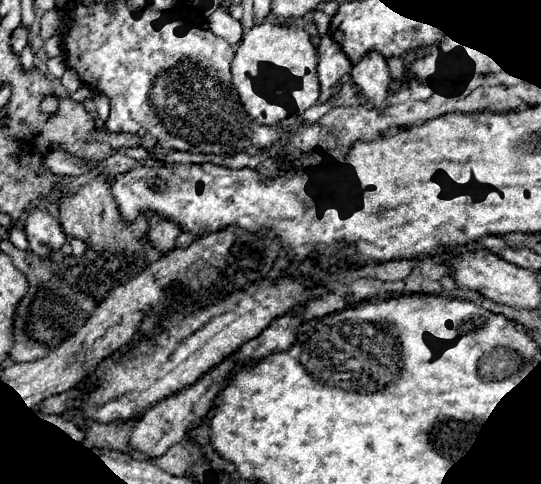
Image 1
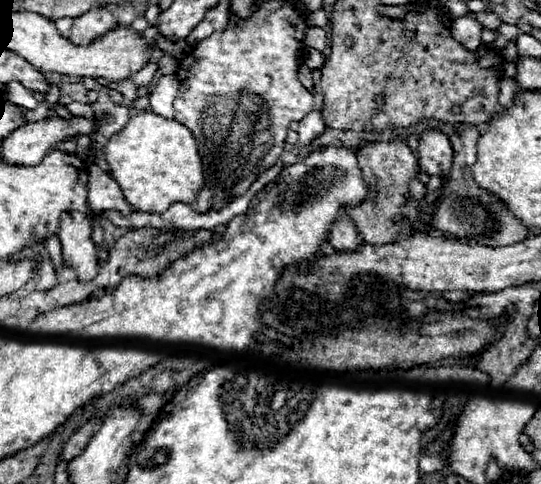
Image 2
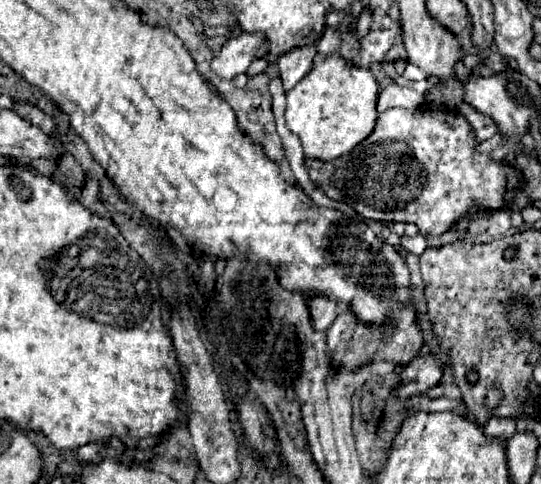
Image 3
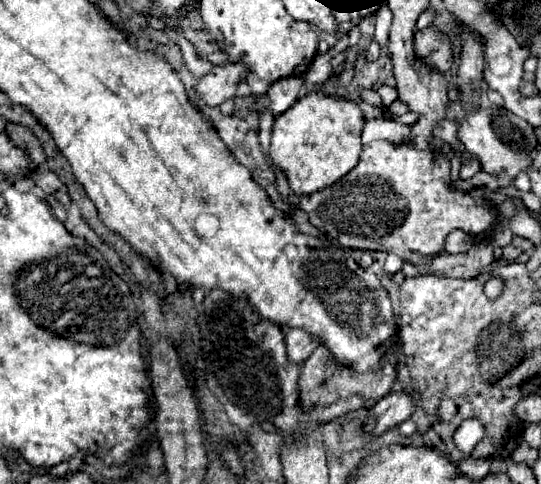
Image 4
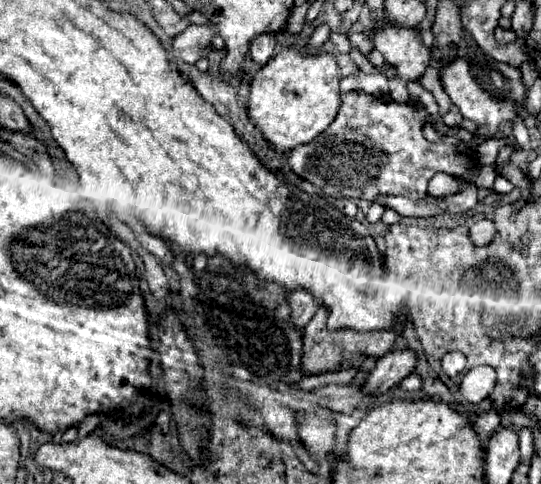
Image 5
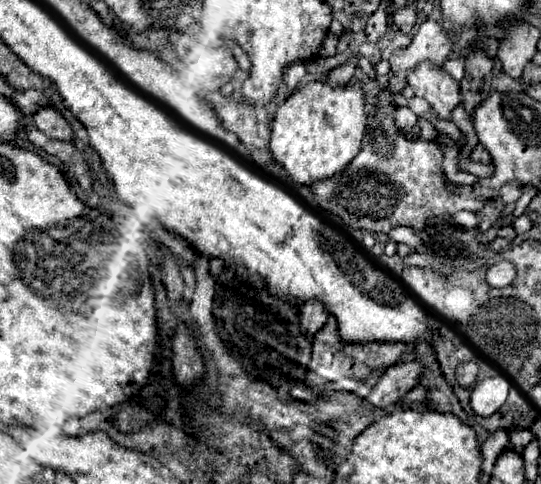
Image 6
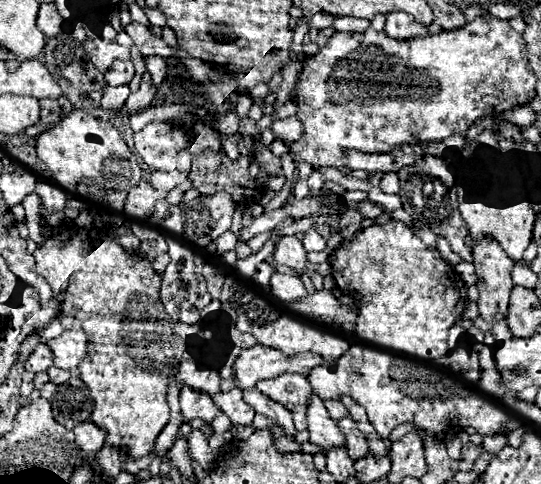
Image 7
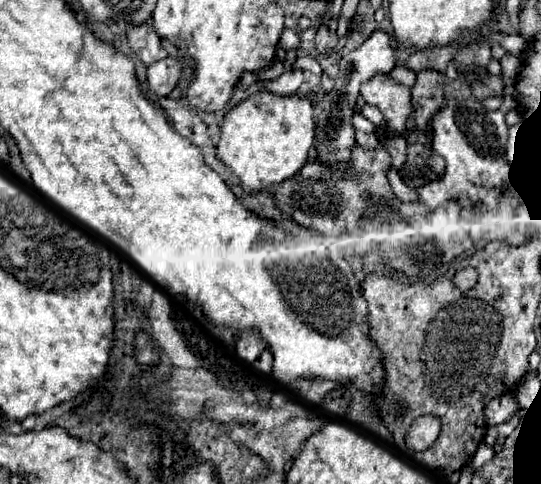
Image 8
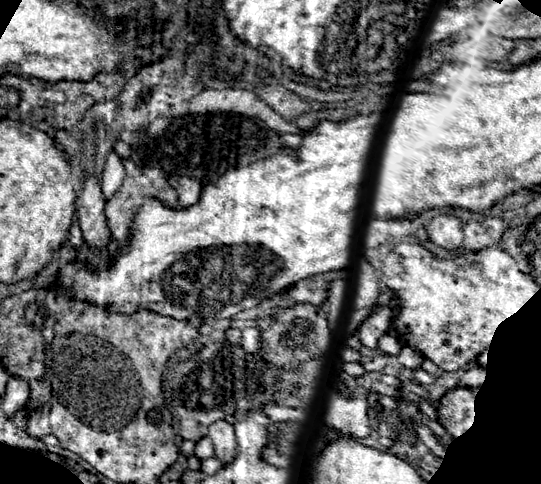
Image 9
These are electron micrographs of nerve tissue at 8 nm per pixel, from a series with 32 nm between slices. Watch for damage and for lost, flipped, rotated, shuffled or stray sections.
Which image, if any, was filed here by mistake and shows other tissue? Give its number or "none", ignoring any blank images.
7

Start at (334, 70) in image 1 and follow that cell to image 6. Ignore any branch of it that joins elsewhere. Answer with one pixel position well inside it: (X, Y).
(293, 75)

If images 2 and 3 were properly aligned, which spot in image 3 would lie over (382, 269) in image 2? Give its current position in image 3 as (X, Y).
(306, 352)

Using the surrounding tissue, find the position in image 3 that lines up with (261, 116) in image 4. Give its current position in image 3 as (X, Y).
(274, 90)

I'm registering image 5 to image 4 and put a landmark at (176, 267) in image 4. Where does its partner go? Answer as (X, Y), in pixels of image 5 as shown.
(178, 227)

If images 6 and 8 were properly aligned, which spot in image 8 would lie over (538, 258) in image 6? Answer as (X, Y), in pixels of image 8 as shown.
(501, 263)

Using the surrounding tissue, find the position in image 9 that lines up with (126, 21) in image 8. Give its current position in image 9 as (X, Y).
(517, 228)

